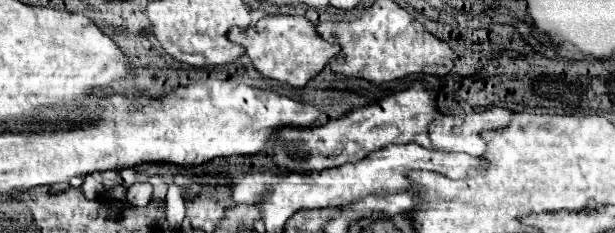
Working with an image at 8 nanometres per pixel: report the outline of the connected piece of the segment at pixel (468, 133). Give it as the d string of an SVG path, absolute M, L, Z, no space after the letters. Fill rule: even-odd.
M498 106L472 114L438 116L430 124L428 134L434 150L466 152L470 156L480 156L486 150L480 132L504 128L510 122L510 118L512 112L508 108L498 108Z

